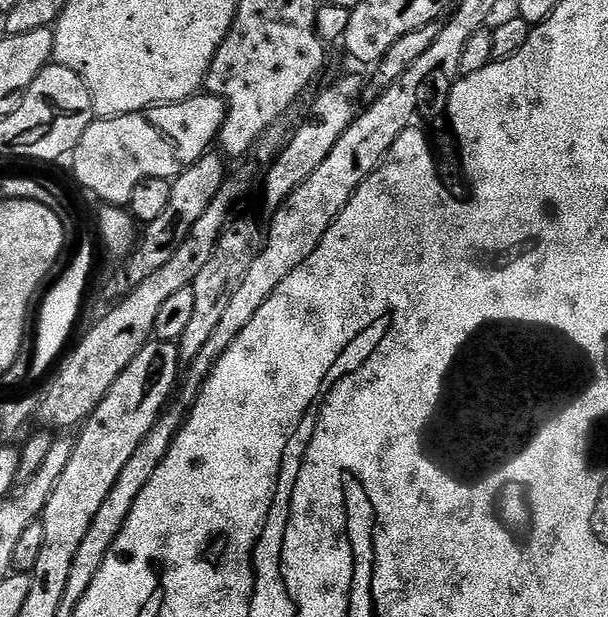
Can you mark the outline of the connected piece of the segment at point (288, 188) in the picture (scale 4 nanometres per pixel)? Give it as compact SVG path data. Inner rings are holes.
M344 76L317 94L316 101L312 104L312 112L320 116L320 120L314 121L313 124L302 125L293 134L288 149L277 158L264 180L264 204L269 210L281 208L292 197L294 190L302 186L302 182L306 182L306 178L310 178L310 174L314 174L314 170L322 166L322 162L326 162L330 150L338 146L338 138L346 134L346 130L356 119L358 109L361 107L360 95L363 94L364 88L366 92L365 81L363 84L356 76Z

